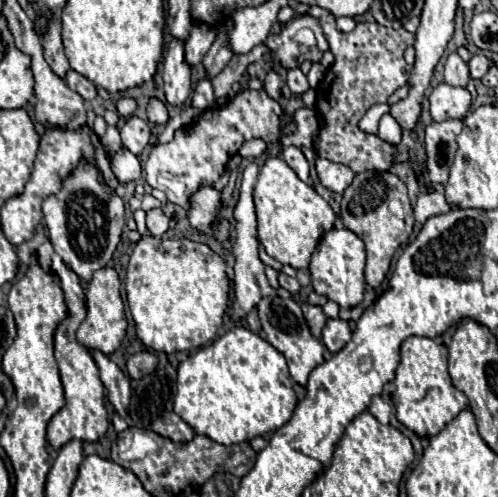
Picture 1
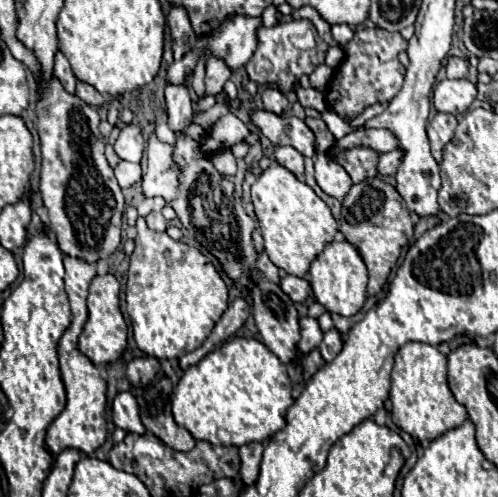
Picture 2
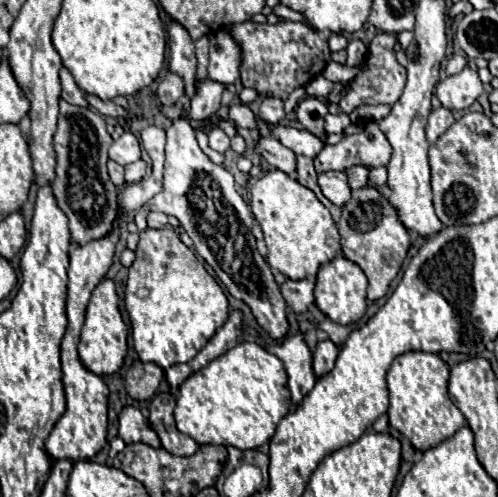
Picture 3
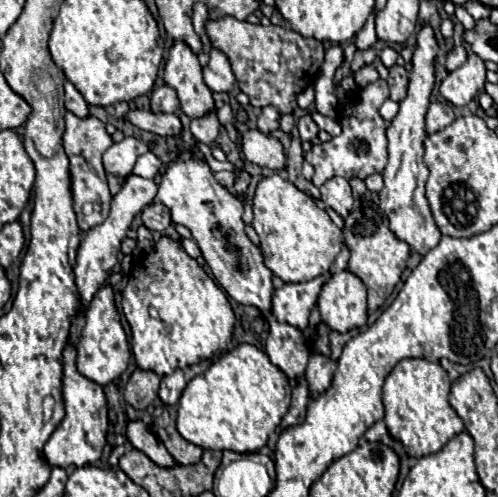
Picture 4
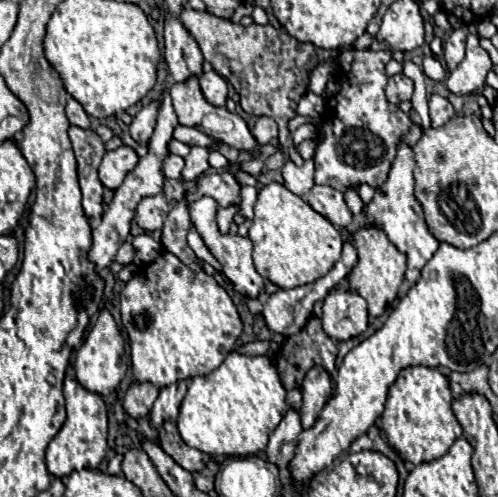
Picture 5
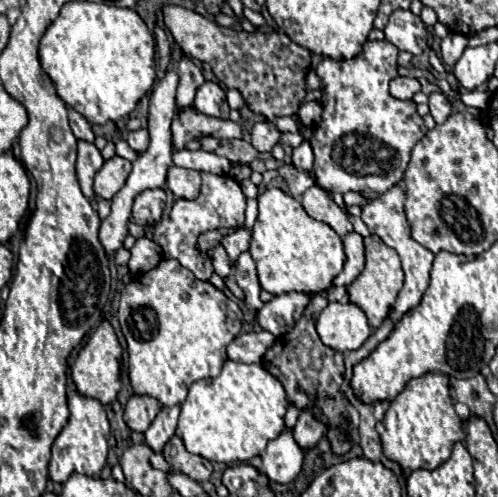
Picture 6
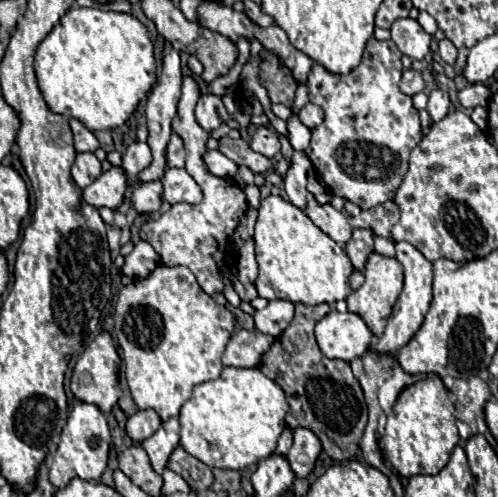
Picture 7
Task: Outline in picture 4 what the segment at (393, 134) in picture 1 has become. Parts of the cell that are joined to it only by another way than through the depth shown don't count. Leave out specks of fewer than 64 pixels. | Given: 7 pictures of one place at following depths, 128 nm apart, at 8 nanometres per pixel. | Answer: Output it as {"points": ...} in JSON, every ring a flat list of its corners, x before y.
{"points":[[376,80,362,88,356,94,356,102,346,102,344,112,340,116,340,126,342,134,332,138,330,142,322,142,320,146,314,146,310,152,304,154,306,162,314,166,314,176,312,182,314,186,322,186,326,180,332,176,344,176,350,180,352,176,360,176,362,180,374,172,382,172,386,166,386,140,384,140,384,128,386,120,378,114,380,104,388,98,388,84,386,80]]}

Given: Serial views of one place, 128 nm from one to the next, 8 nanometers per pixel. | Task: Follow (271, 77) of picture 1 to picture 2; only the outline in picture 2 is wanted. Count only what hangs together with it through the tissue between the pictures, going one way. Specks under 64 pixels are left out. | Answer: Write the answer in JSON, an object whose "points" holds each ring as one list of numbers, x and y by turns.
{"points":[[268,86,262,92,262,100,264,100,264,108,268,108,270,112,276,112,276,114,282,114,288,108,286,96,276,86]]}

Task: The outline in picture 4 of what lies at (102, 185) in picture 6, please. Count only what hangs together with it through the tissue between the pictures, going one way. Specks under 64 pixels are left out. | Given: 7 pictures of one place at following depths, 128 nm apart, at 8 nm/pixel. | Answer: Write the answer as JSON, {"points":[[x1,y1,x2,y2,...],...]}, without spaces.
{"points":[[124,138,122,142,116,142,112,144,106,152,104,152,104,168,108,174,116,174,116,176,122,176,126,178,138,156,148,152,149,146,136,138]]}

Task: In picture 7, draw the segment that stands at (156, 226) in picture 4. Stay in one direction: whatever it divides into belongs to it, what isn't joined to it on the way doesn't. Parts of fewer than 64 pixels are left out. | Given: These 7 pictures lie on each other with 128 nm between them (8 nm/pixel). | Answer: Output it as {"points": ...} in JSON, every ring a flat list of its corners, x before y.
{"points":[[154,180,148,184,140,184,136,192,132,192,132,202,138,214,152,214,162,206,162,182]]}

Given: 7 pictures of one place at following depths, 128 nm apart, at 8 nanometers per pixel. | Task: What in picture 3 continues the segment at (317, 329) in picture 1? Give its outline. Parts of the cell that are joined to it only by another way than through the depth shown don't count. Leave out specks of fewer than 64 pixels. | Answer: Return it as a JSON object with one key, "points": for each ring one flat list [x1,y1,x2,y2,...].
{"points":[[294,332,280,344,268,344,266,350,284,362,288,372,288,388,292,392,292,406,296,408,296,404,300,404,300,400,316,384,316,376,312,370,312,352,306,346,304,334]]}

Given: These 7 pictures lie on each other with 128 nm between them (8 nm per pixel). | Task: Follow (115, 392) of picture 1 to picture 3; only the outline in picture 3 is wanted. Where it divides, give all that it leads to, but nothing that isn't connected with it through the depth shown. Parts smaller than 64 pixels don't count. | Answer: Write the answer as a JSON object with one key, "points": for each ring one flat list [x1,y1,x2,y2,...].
{"points":[[134,406,122,408,120,420,118,420,118,432,126,444,144,442,144,444,152,444,152,448,160,448,160,440,156,432,150,428,150,422]]}

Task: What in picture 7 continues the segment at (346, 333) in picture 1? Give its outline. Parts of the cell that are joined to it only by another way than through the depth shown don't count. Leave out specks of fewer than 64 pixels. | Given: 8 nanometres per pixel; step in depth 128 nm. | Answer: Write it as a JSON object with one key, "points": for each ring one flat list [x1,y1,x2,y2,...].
{"points":[[308,428,294,430,294,444,288,450,288,460,298,478,304,478,314,468,314,462,316,462,320,450,322,450,320,440,312,430,308,430]]}

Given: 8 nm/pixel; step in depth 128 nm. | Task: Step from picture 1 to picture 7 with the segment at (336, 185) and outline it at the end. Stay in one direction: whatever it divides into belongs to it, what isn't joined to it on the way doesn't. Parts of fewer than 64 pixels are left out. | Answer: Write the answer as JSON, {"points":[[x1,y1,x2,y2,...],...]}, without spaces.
{"points":[[308,192,308,202,304,212,322,232,326,232,338,244,344,246,352,238,352,226,348,224,346,216,330,204,318,204,310,192]]}

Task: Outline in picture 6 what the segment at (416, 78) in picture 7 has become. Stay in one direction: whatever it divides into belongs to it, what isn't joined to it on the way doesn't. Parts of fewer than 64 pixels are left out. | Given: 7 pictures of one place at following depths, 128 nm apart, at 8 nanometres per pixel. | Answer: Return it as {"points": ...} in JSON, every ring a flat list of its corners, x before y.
{"points":[[396,76,390,82,390,96,398,98,398,100,410,100,416,92,420,92,420,82,416,78]]}

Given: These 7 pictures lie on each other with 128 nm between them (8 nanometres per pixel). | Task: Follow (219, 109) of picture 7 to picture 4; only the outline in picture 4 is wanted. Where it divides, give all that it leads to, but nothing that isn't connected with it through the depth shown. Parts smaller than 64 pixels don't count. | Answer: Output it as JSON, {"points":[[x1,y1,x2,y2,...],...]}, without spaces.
{"points":[[218,48,210,50,210,62,204,68,204,82,212,92,228,92,236,82,228,56]]}

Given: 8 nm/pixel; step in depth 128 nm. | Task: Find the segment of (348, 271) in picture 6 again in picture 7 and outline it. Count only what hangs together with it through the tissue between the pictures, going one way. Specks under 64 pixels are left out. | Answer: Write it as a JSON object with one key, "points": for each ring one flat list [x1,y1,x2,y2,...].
{"points":[[356,228,352,232,352,238,346,244,346,254,354,266,354,270,364,270,366,258,370,256,370,252,374,250,374,236,372,232,364,230,364,228]]}

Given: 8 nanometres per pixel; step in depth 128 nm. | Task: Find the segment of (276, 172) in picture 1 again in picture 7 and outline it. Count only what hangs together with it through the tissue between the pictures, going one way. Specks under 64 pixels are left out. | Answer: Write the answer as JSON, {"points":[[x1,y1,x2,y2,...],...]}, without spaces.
{"points":[[270,194,260,202,256,232,256,262,260,268,256,290,266,300,292,300,294,304,334,304,352,290,348,278,354,272,344,248,324,234,300,208]]}

